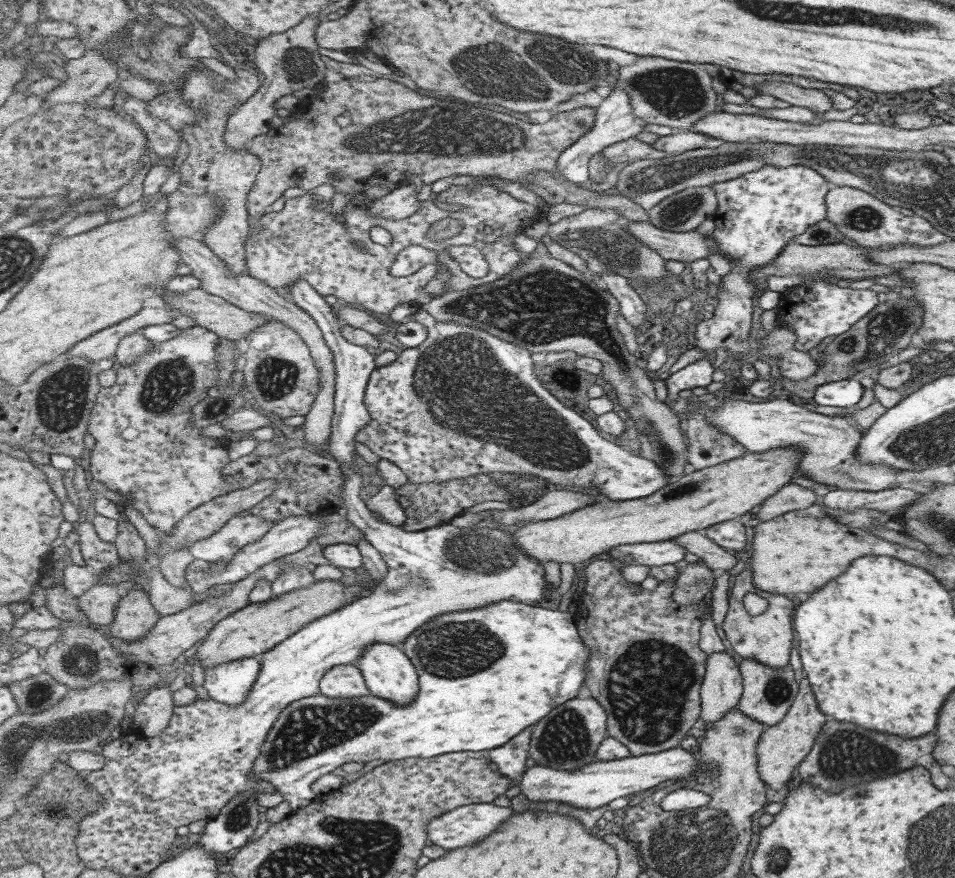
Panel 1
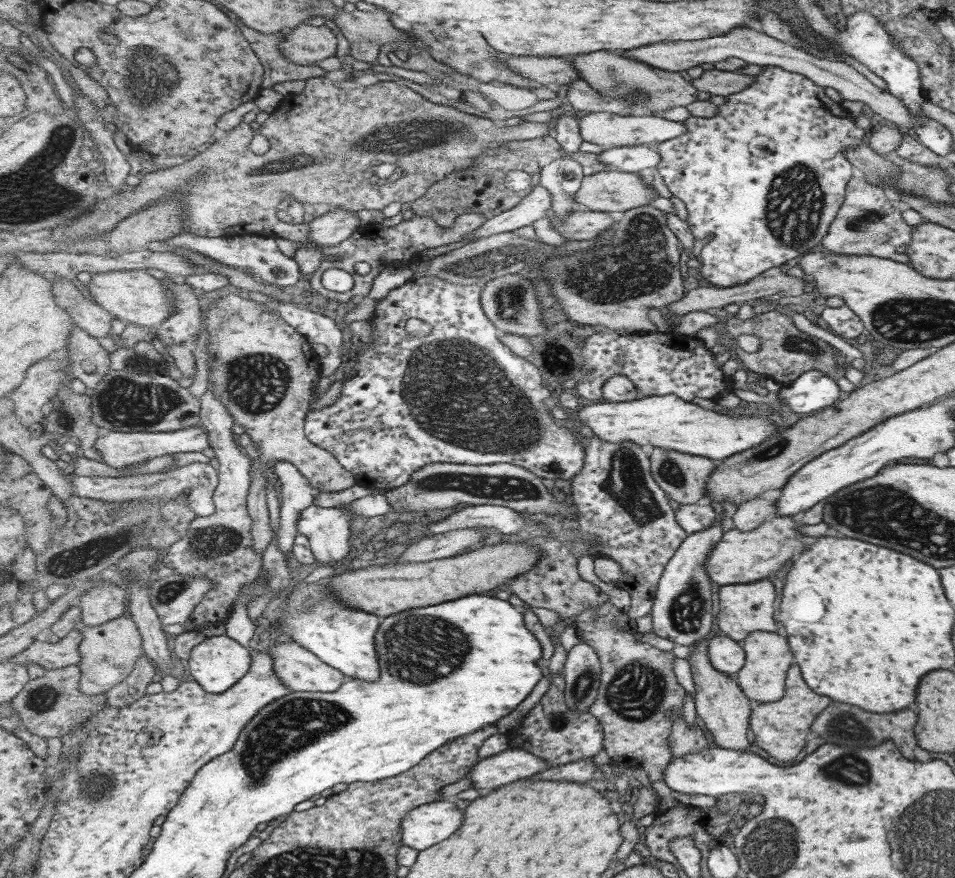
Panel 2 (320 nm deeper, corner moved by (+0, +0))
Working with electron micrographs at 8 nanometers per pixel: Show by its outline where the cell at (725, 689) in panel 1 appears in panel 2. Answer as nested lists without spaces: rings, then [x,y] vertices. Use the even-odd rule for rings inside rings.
[[[719,634],[708,640],[707,652],[710,653],[710,663],[719,672],[735,676],[743,666],[744,652],[737,642],[733,642],[725,634]]]

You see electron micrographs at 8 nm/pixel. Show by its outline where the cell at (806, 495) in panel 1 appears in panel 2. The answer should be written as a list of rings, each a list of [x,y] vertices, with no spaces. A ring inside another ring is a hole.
[[[758,497],[744,500],[736,506],[733,518],[731,518],[731,521],[733,521],[732,528],[739,532],[747,532],[757,525],[763,524],[763,522],[776,516],[775,505],[774,500],[765,500]]]

